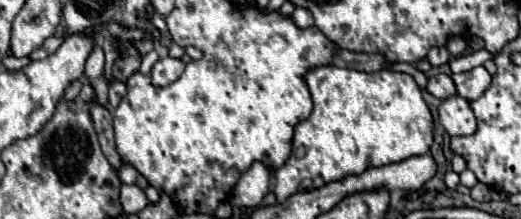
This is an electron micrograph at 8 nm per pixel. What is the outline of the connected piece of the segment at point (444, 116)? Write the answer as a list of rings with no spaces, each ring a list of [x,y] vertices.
[[[450,96],[438,106],[440,124],[446,128],[450,136],[468,136],[476,132],[476,118],[474,112],[462,96]]]

